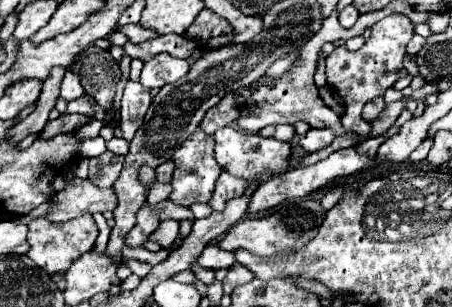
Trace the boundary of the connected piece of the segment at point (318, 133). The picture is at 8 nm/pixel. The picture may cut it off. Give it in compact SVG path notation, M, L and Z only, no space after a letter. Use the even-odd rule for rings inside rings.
M310 128L304 136L300 136L300 148L306 150L306 152L318 152L322 150L324 146L332 144L336 136L330 132L330 130L324 130L324 128Z

